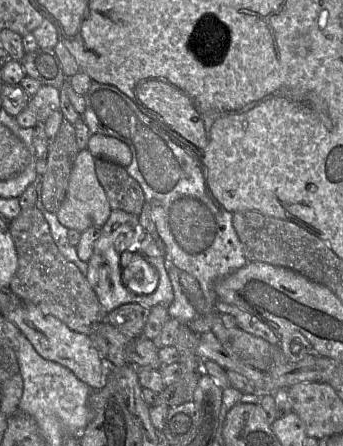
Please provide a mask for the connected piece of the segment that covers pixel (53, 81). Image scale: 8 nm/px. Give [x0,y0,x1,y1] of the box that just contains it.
[20,47,65,90]

